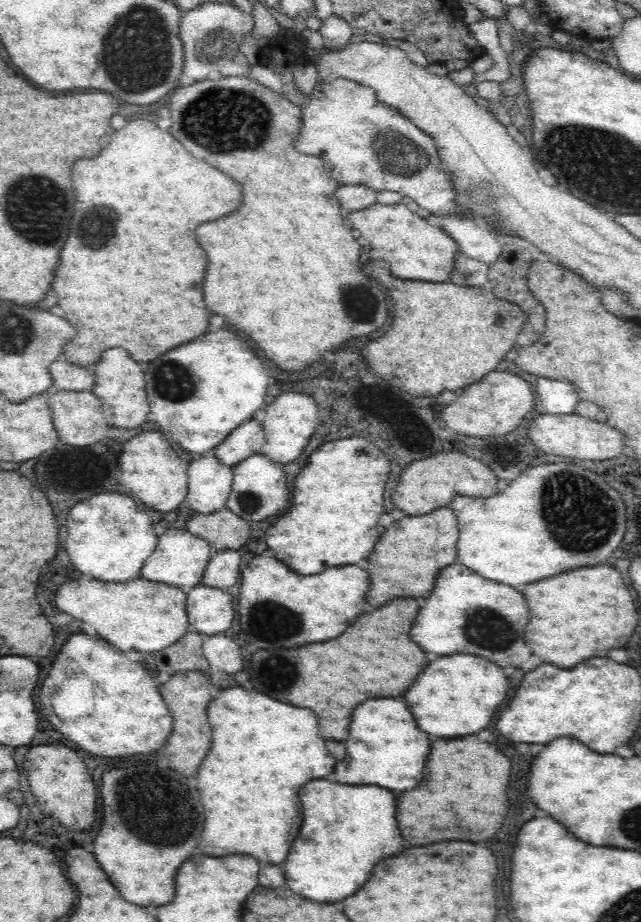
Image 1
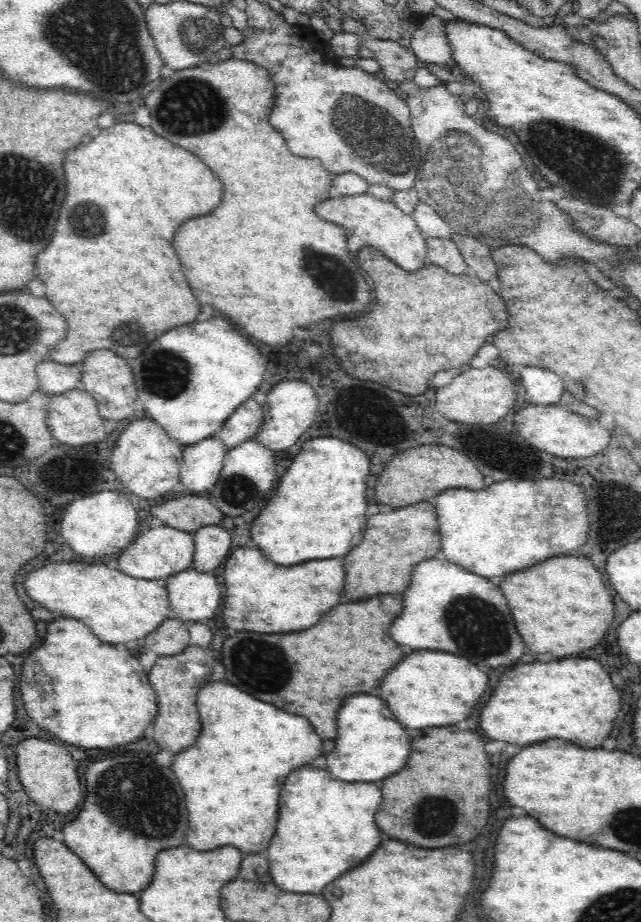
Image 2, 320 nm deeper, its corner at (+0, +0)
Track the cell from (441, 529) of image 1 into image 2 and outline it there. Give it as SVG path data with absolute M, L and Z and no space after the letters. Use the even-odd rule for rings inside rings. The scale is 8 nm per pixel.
M433 501L419 502L412 506L398 508L396 516L392 514L390 518L376 516L370 520L370 530L366 534L364 544L346 556L344 568L346 568L348 576L346 576L344 596L352 602L360 602L364 598L382 594L382 588L388 584L392 584L396 588L396 590L394 588L388 590L388 594L404 592L410 584L412 568L416 564L420 564L422 560L434 558L440 551L442 551L440 527ZM394 526L396 526L396 550L392 550L392 546L376 546L376 544L384 544L382 540L386 540L386 536L394 532ZM386 570L394 570L394 572L386 572Z

